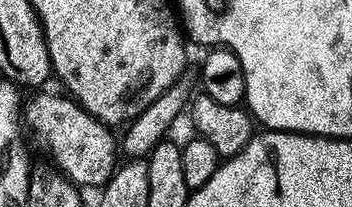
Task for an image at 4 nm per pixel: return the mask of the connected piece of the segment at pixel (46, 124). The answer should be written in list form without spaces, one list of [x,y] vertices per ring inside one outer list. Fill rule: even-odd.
[[[46,92],[35,93],[38,95],[27,106],[25,103],[22,118],[46,141],[54,168],[80,188],[105,186],[118,167],[118,140],[113,136],[115,133],[105,123],[87,113],[73,99],[62,94],[56,96],[42,93]]]

